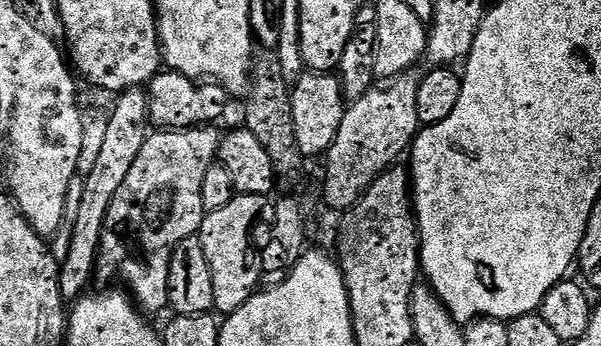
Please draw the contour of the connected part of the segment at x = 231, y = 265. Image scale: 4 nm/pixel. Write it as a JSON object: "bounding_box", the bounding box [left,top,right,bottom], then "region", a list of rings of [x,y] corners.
{"bounding_box":[198,193,273,315],"region":[[[244,193],[236,195],[221,211],[207,213],[203,218],[203,226],[199,229],[198,237],[201,247],[205,247],[205,259],[209,259],[209,271],[213,271],[213,299],[215,300],[214,312],[219,315],[233,315],[243,308],[246,301],[251,300],[260,288],[259,280],[263,277],[263,261],[259,258],[259,249],[251,238],[251,228],[258,217],[270,218],[273,205],[267,197],[258,197]]]}

